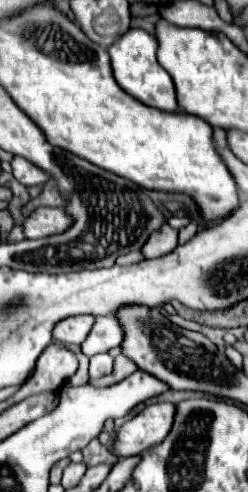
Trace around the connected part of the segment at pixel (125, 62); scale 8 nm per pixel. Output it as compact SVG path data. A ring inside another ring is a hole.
M130 28L122 38L118 38L108 48L108 54L112 58L114 78L122 90L126 90L130 96L140 100L142 104L164 110L164 112L176 112L178 102L176 102L174 84L172 84L172 78L168 76L168 72L164 72L164 68L156 60L156 50L158 50L156 46L158 46L158 42L152 34L148 34L140 28Z

